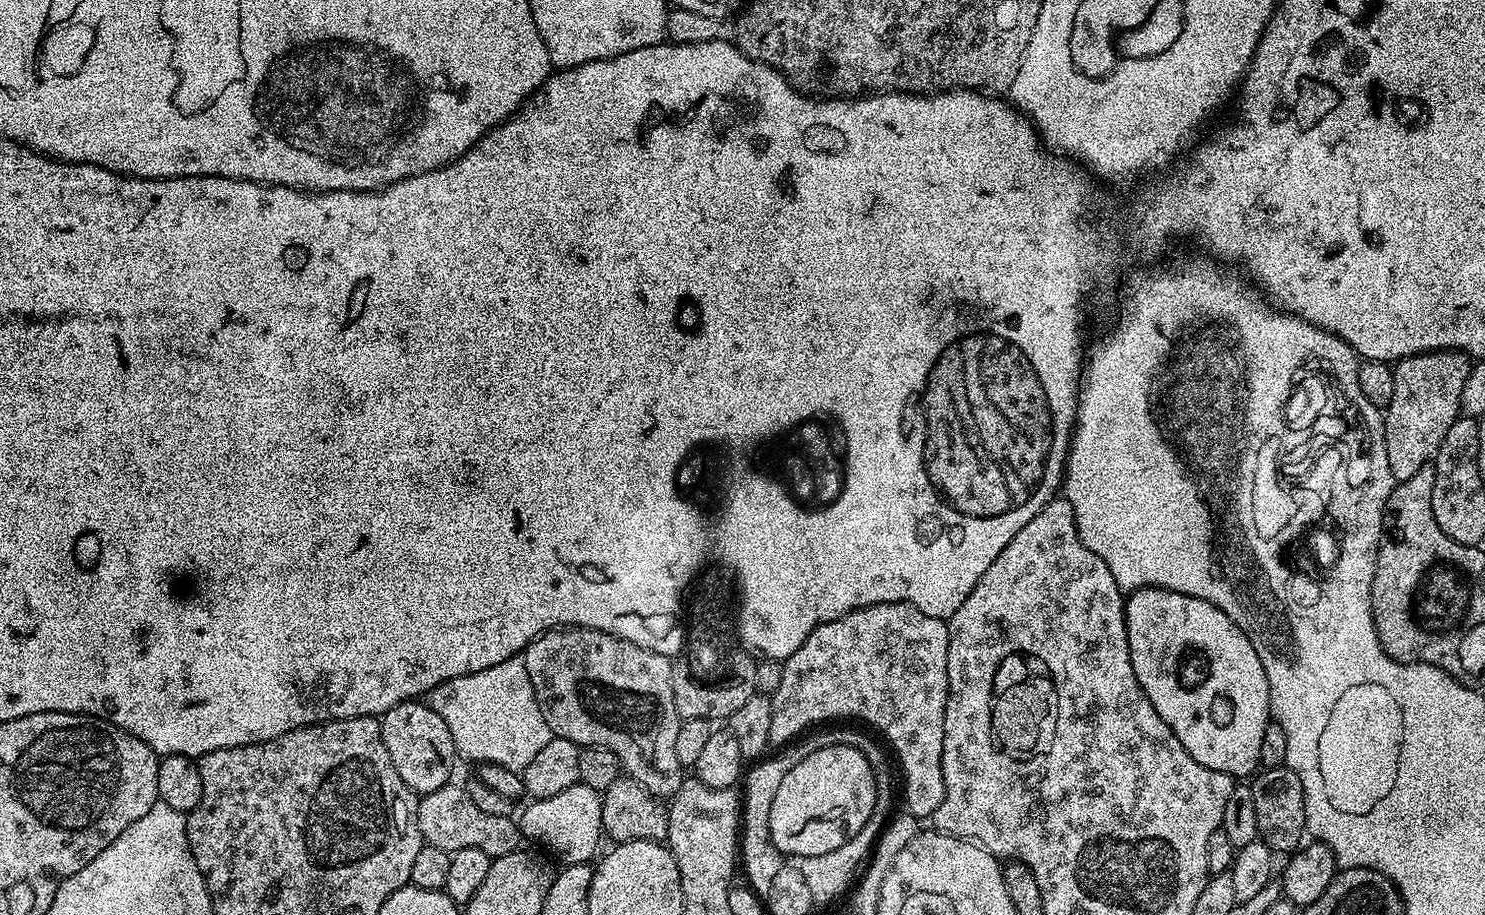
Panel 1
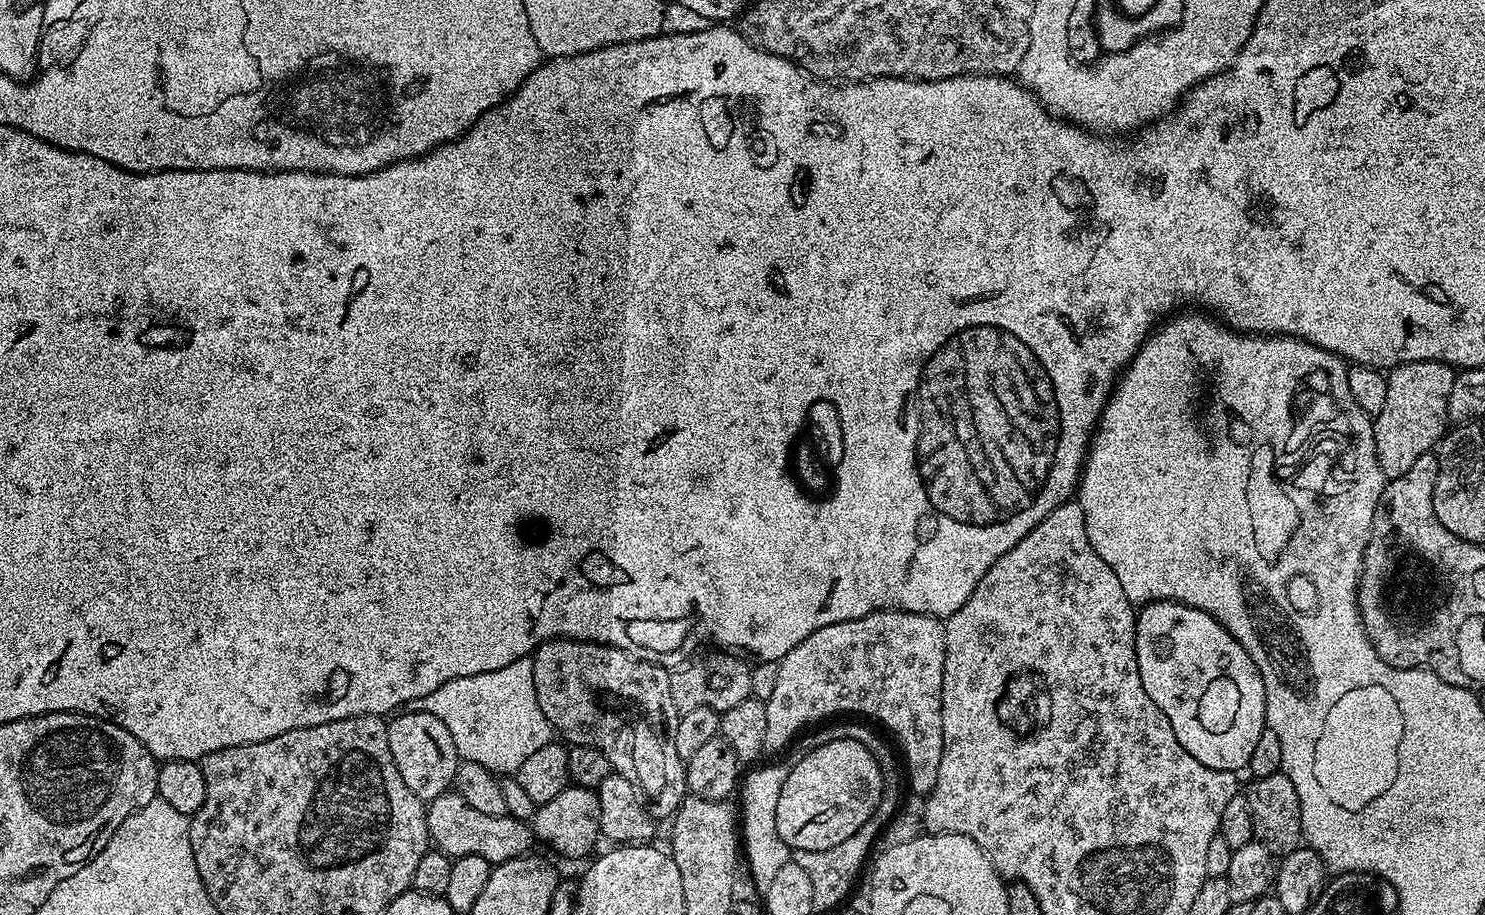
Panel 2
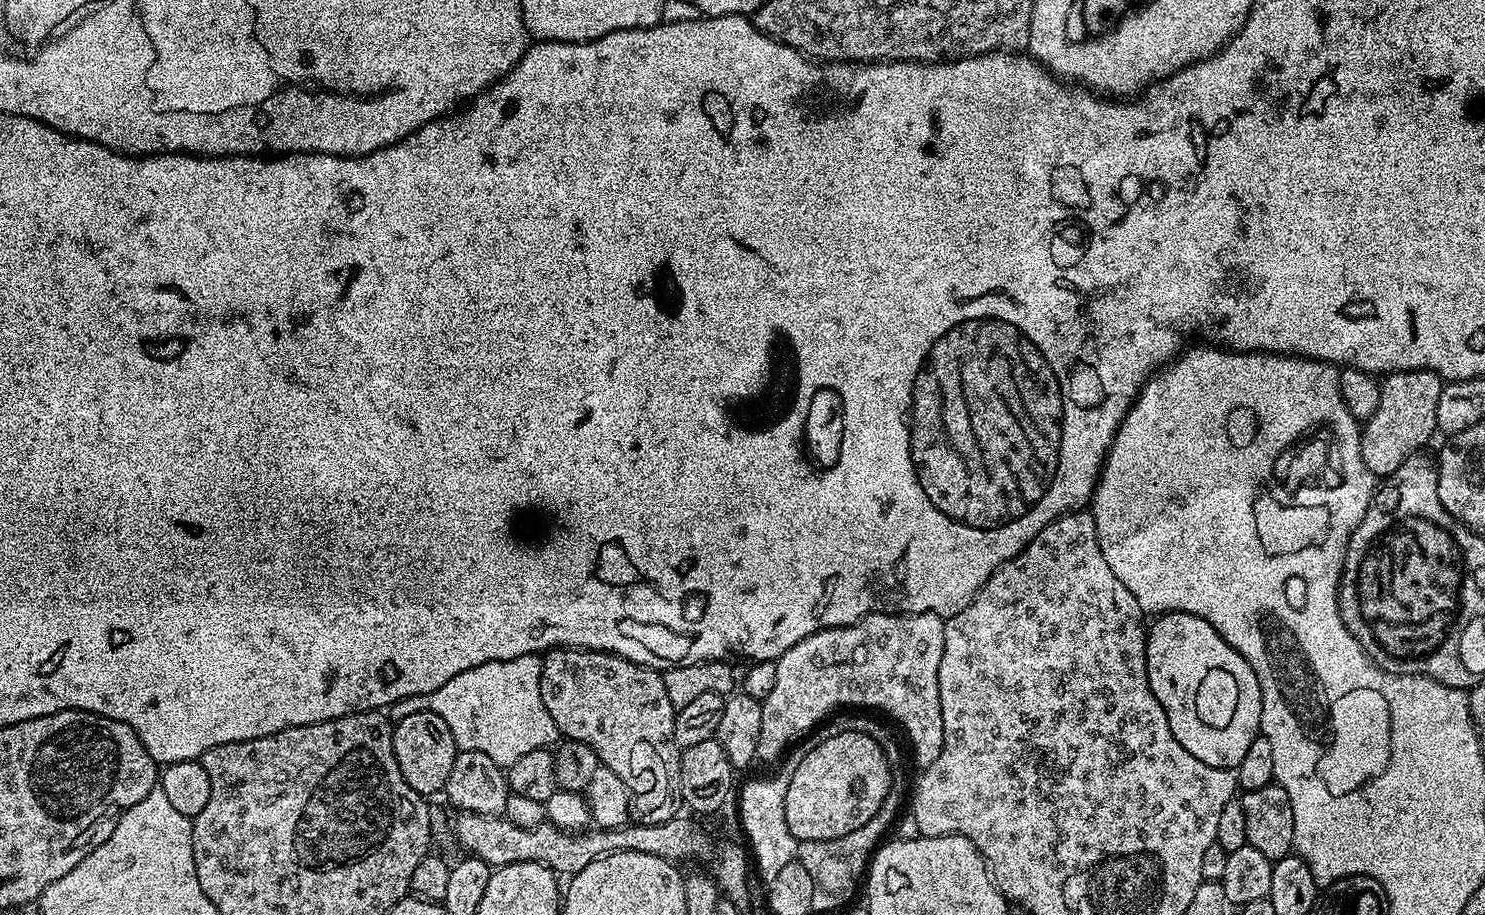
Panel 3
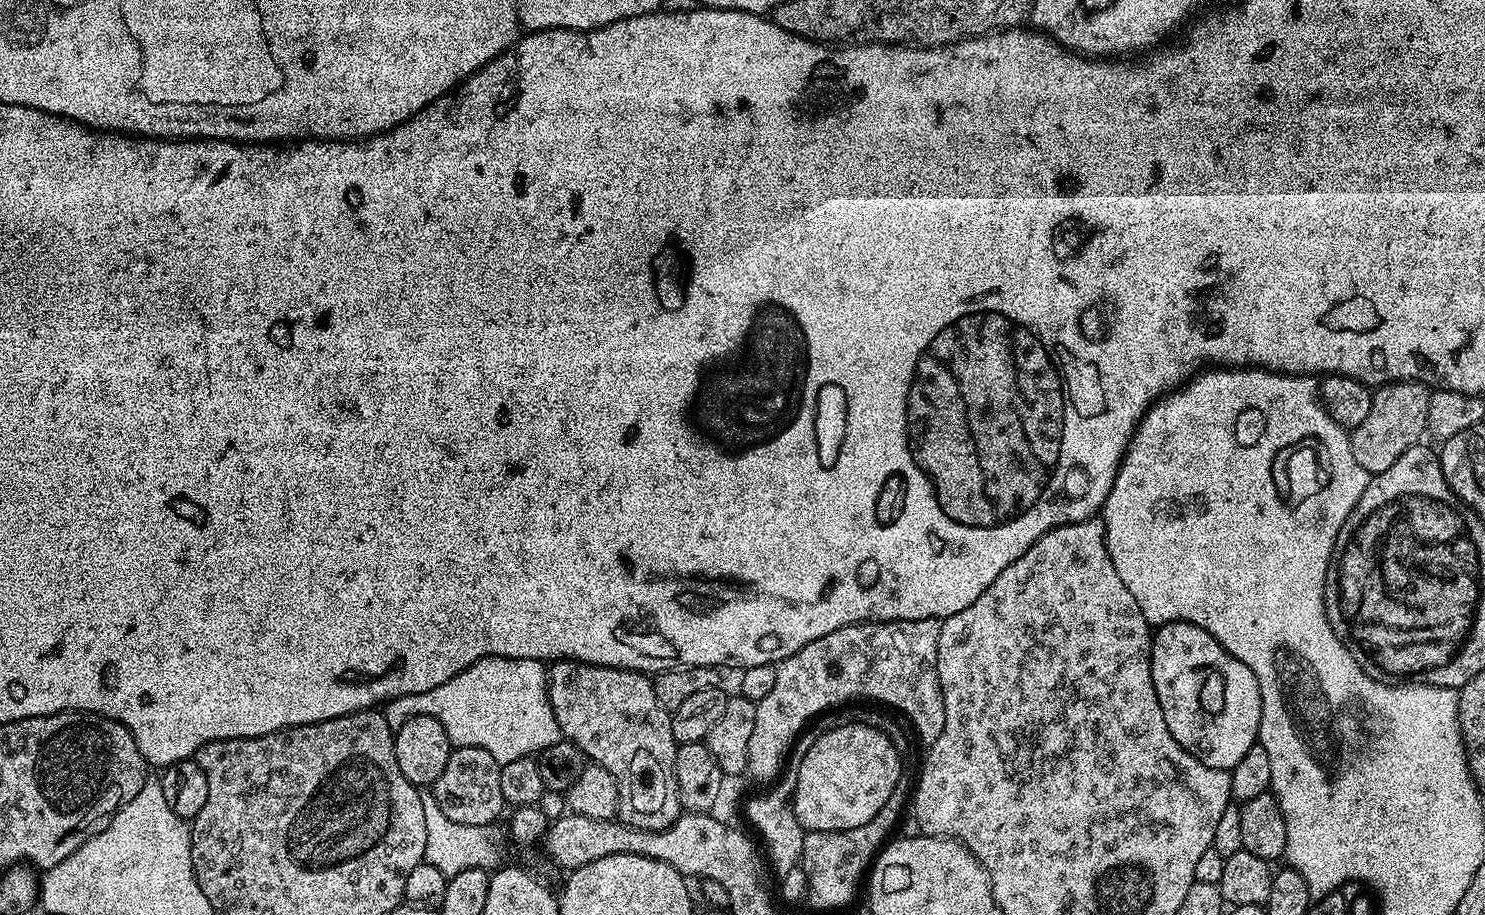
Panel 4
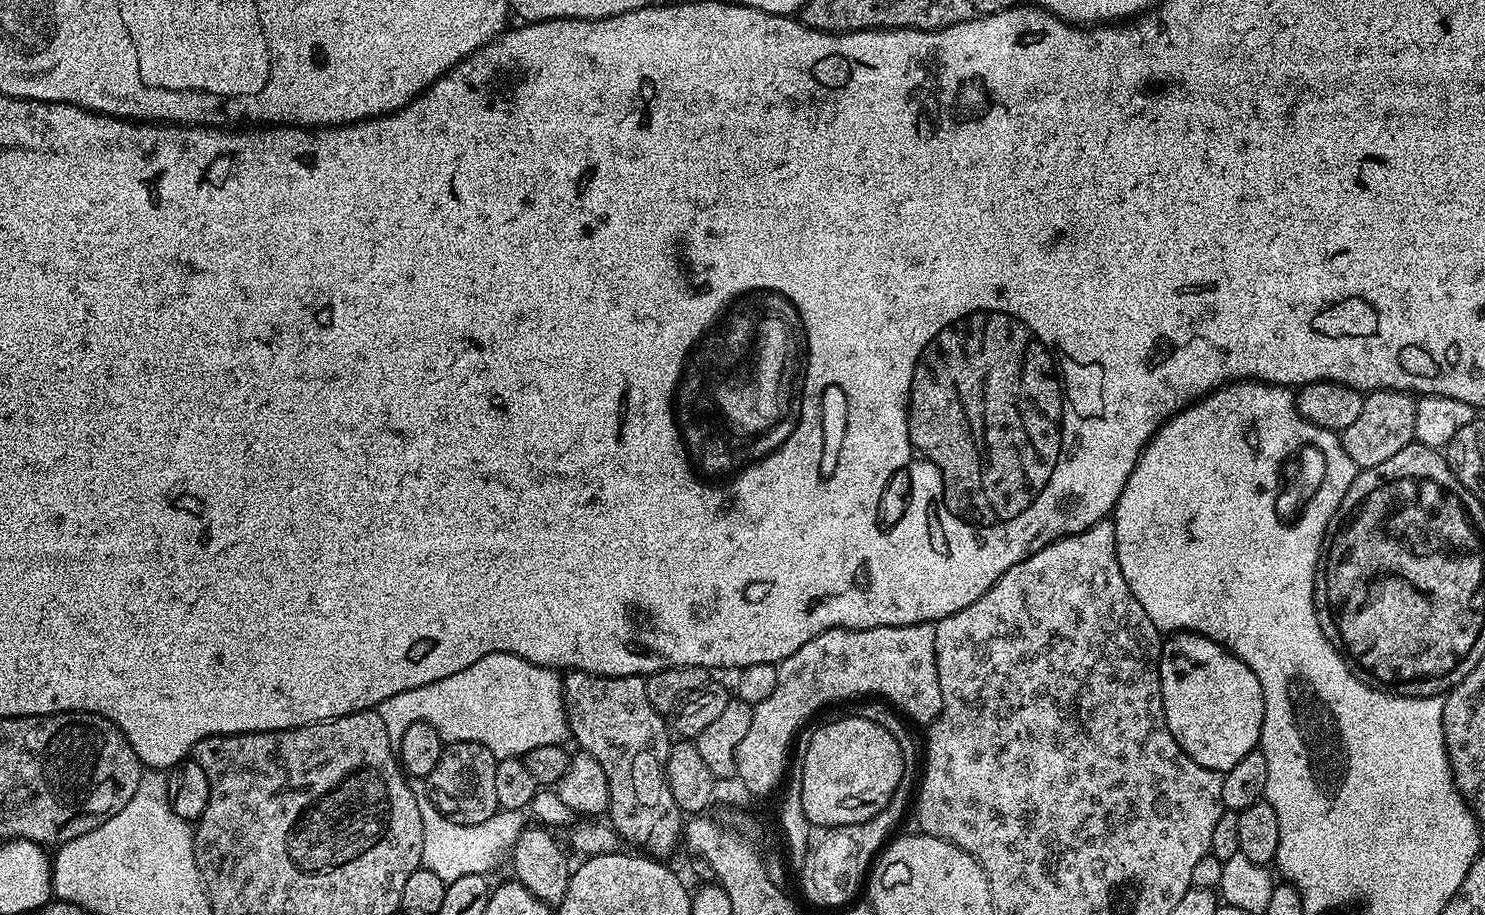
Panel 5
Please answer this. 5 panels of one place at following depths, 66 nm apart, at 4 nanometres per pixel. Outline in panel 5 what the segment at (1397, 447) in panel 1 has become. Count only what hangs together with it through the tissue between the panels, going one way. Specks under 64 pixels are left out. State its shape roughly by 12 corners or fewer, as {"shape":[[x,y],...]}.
{"shape":[[1370,392],[1339,433],[1357,469],[1415,441],[1417,397]]}

